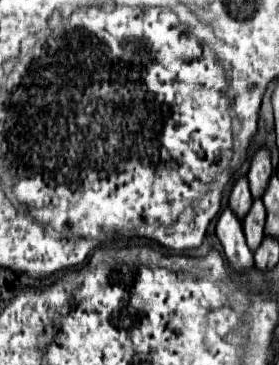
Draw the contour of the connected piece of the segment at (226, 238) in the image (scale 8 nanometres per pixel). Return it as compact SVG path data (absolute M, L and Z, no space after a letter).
M229 207L221 211L215 233L223 245L227 261L235 271L243 271L253 265L253 251L245 243L241 219Z

